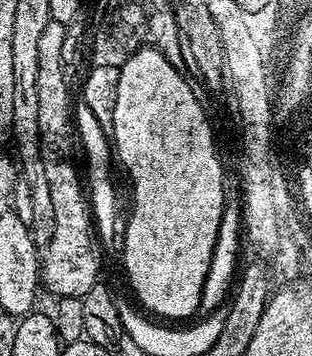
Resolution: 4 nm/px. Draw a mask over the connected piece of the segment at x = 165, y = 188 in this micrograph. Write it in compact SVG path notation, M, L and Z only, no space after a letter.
M148 45L141 47L131 58L120 67L119 73L119 97L115 97L115 133L111 136L115 144L115 155L121 158L123 166L129 170L129 179L133 182L133 212L129 215L129 224L123 227L123 243L125 239L125 271L129 274L129 283L137 294L136 302L146 312L154 311L165 321L185 321L188 315L198 314L201 306L201 290L205 284L205 278L211 265L211 257L215 249L217 234L221 228L221 218L227 206L225 200L225 175L221 172L221 159L217 156L217 147L213 144L213 131L209 128L209 119L201 108L195 92L189 88L187 80L181 76L182 72L163 57L155 47Z

